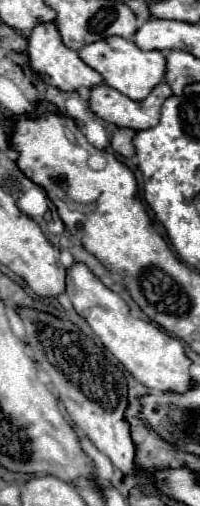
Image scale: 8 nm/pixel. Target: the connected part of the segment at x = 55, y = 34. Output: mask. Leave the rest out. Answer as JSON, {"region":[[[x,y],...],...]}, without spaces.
{"region":[[[52,22],[38,24],[32,30],[32,36],[28,40],[28,58],[30,58],[30,66],[34,68],[34,72],[38,72],[40,78],[46,84],[56,86],[56,88],[66,90],[66,92],[74,92],[80,86],[94,88],[94,86],[100,86],[104,82],[102,76],[96,70],[92,70],[88,64],[82,62],[82,58],[78,56],[78,52],[74,52],[74,50],[70,50],[70,48],[64,46],[58,28]]]}

